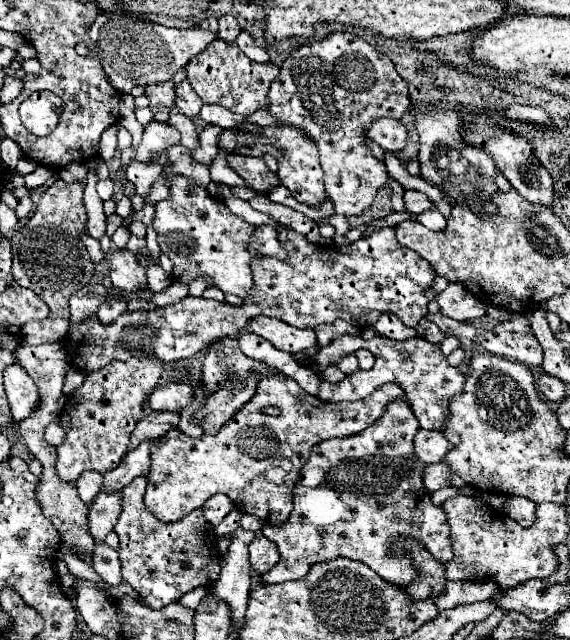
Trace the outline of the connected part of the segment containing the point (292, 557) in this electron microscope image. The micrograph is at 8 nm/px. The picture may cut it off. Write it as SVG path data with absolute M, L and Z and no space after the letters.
M393 400L391 404L387 404L385 414L361 434L355 434L351 438L333 438L315 444L293 488L293 512L287 524L265 524L261 528L263 536L273 540L281 552L279 564L271 568L267 574L263 574L263 582L279 584L287 580L299 580L307 576L309 568L317 562L351 558L367 564L375 574L379 574L383 580L389 580L391 584L409 584L413 578L417 578L417 570L411 566L411 560L407 560L407 556L395 558L389 554L391 536L413 536L421 544L425 544L437 560L447 564L453 556L449 526L443 508L431 504L429 492L423 486L421 472L425 466L413 454L415 432L419 432L419 422L415 420L411 406L405 400Z

